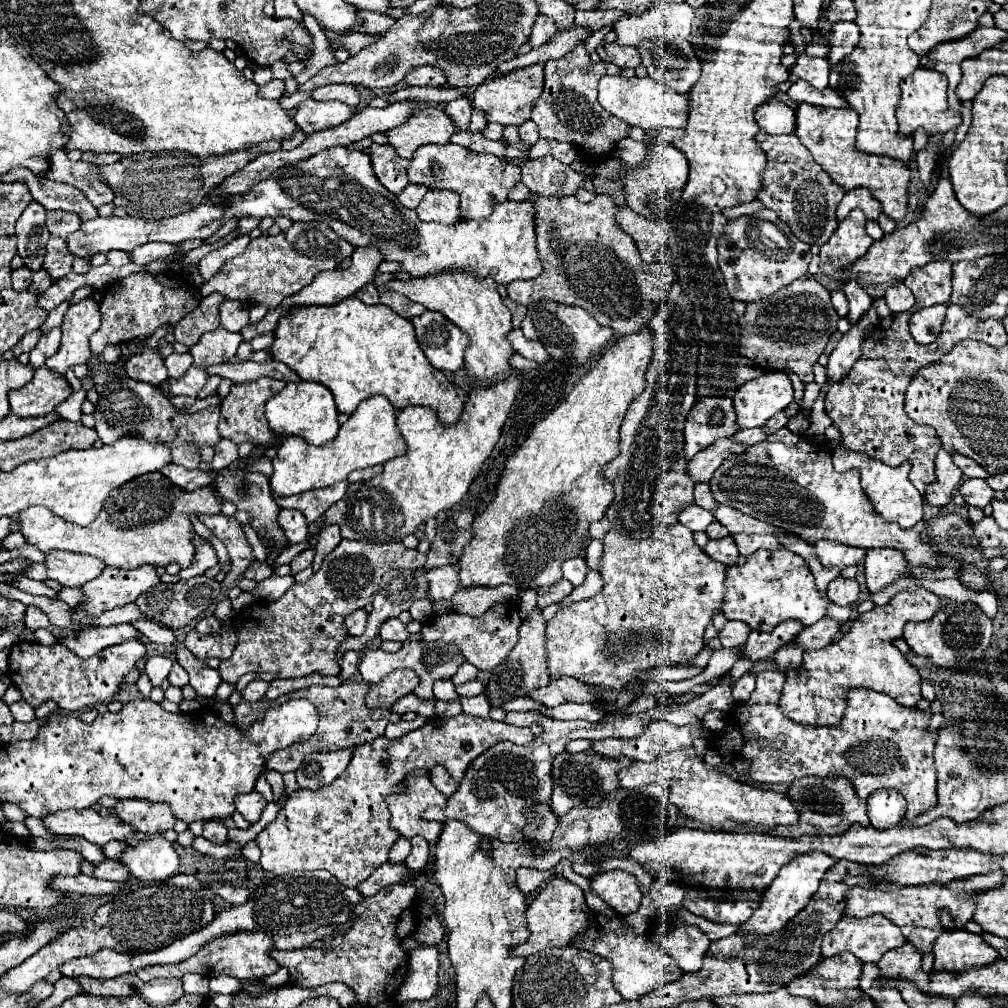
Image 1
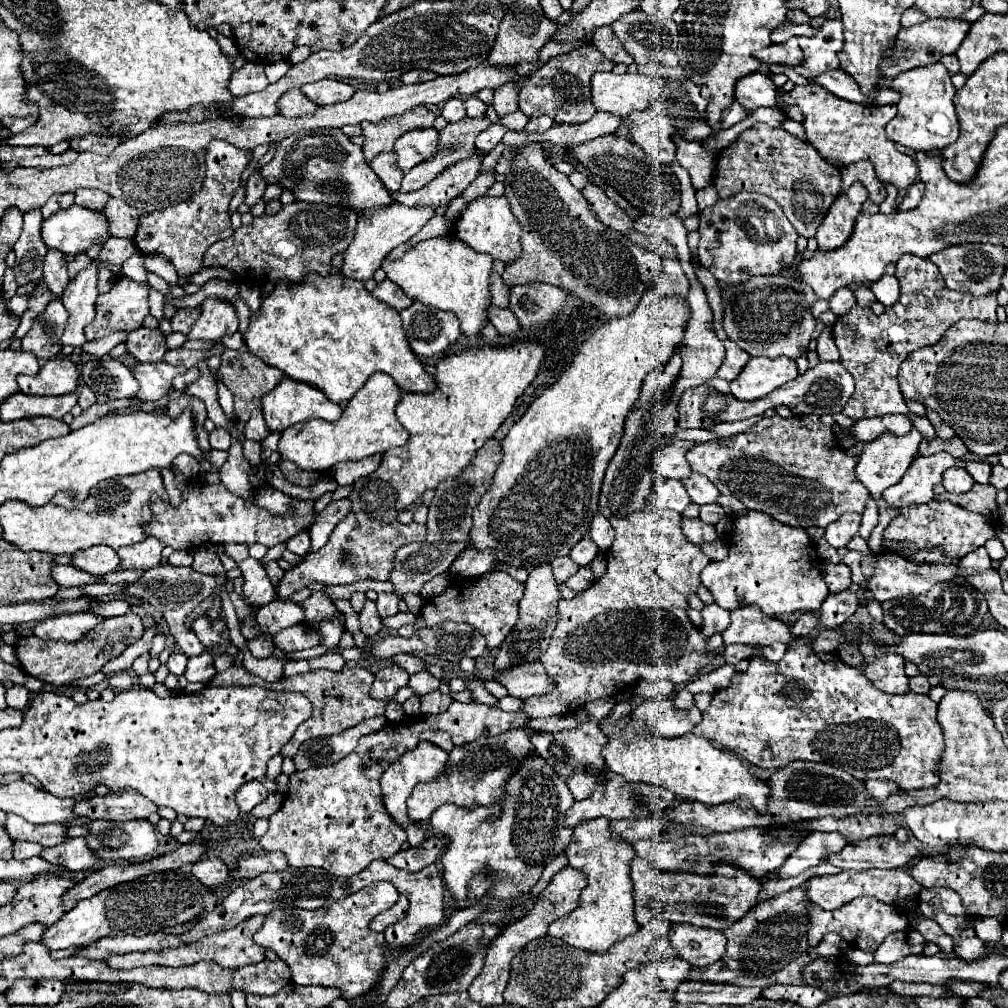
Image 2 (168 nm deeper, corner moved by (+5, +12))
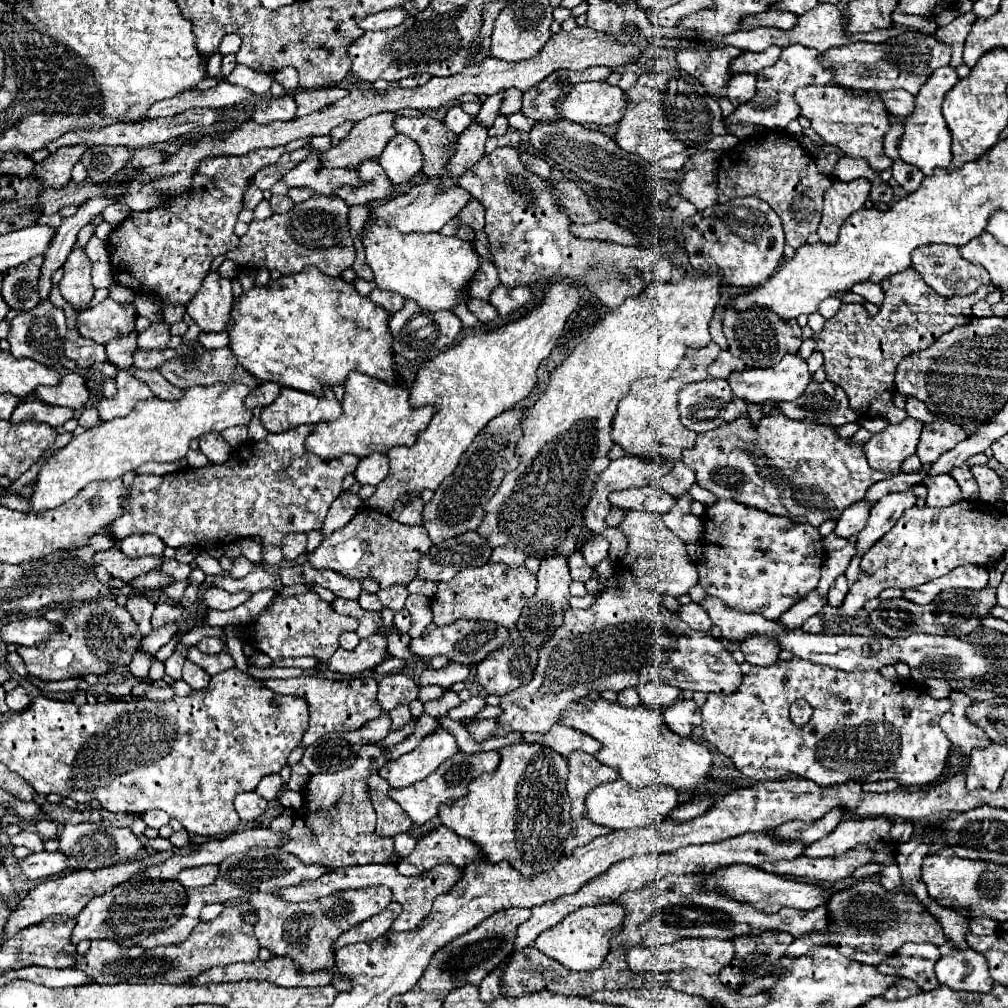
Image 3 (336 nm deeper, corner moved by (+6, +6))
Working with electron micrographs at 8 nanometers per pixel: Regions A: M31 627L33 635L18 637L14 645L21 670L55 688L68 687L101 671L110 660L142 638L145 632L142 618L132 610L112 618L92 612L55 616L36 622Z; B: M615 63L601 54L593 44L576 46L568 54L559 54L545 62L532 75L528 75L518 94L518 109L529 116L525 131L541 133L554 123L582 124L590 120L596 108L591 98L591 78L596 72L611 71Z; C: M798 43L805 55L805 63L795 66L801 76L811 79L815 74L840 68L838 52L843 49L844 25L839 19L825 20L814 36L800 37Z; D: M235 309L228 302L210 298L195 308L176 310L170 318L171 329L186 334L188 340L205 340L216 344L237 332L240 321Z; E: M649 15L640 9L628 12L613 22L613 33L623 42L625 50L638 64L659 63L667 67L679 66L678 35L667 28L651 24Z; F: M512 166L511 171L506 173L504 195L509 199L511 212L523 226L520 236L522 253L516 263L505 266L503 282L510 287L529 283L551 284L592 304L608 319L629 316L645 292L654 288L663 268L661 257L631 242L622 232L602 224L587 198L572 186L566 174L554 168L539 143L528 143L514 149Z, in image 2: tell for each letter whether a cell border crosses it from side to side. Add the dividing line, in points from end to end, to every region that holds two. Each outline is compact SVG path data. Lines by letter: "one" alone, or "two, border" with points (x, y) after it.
A: two, border (106, 619), (78, 640), (72, 642), (63, 639), (42, 639), (37, 635), (33, 635)
B: two, border (529, 119), (533, 116), (547, 115), (554, 122)
C: one
D: two, border (201, 305), (200, 315), (186, 335)
E: one
F: one

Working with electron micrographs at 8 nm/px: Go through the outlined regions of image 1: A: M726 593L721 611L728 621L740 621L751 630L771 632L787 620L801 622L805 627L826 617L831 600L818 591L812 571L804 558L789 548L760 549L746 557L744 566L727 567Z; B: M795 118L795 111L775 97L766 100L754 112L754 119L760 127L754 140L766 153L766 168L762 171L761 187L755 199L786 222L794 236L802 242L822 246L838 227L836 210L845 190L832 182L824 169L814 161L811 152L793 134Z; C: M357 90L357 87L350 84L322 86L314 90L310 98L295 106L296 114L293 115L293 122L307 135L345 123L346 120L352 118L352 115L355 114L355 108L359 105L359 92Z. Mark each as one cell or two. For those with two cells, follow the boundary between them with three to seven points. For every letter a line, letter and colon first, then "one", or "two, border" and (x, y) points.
A: one
B: two, border (760, 130), (762, 129), (771, 134), (792, 133)
C: two, border (310, 97), (320, 101), (342, 101), (354, 109)

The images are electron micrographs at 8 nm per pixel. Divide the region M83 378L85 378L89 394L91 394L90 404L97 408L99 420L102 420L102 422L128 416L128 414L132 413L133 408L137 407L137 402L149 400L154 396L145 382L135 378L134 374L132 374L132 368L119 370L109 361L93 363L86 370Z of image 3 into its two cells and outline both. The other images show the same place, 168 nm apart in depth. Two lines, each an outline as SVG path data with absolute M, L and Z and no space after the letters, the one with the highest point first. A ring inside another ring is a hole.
M109 361L96 362L88 367L83 378L91 394L90 404L97 404L100 399L112 398L116 395L115 379L118 371L118 367Z
M119 370L116 375L117 393L112 398L100 399L94 407L97 408L99 420L108 422L116 418L128 416L132 413L137 402L149 400L154 396L152 390L145 382L136 379L129 370Z

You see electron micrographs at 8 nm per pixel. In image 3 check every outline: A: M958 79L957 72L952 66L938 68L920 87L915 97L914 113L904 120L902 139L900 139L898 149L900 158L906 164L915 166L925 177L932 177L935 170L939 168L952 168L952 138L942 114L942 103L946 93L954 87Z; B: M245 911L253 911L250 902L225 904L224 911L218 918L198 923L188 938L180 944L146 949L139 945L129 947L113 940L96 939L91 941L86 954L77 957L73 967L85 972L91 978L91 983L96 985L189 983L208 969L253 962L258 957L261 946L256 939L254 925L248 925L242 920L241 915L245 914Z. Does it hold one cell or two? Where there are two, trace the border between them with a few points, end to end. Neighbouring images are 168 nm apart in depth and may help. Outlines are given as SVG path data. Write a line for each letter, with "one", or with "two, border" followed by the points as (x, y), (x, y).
A: one
B: one

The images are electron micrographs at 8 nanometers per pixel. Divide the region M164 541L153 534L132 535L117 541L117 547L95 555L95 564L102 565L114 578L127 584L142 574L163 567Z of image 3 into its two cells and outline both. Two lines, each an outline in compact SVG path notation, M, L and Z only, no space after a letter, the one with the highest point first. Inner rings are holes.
M153 534L132 535L117 541L117 548L130 558L140 558L142 556L163 557L166 547L164 541Z
M114 547L95 555L95 564L102 565L114 578L123 580L127 584L142 574L157 571L163 567L163 557L142 556L130 558L122 553L120 548Z

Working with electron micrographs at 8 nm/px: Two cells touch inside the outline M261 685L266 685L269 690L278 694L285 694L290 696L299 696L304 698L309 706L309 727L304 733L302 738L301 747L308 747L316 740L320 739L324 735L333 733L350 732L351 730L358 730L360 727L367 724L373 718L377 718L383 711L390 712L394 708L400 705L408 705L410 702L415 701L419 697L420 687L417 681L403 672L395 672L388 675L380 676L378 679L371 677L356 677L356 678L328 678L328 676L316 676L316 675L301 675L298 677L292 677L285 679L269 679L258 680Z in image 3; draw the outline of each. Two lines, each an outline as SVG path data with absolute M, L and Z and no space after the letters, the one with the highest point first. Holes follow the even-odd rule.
M401 671L383 675L377 681L377 700L383 711L390 712L418 699L420 687L411 675Z
M301 675L285 679L258 680L278 694L299 696L309 706L309 727L302 738L301 747L308 747L324 735L358 730L383 713L377 700L377 681L371 677L328 678L328 676Z

